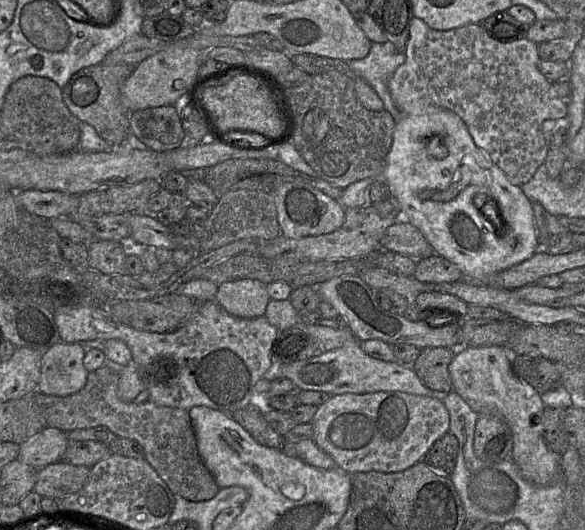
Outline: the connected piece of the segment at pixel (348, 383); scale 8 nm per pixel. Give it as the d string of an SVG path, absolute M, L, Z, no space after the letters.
M359 340L349 341L340 348L324 351L322 354L291 363L273 361L263 378L272 381L279 378L290 379L296 390L313 390L339 395L344 393L364 394L380 391L399 391L414 395L438 397L443 399L445 393L436 392L426 387L412 367L400 363L386 362L368 355Z

